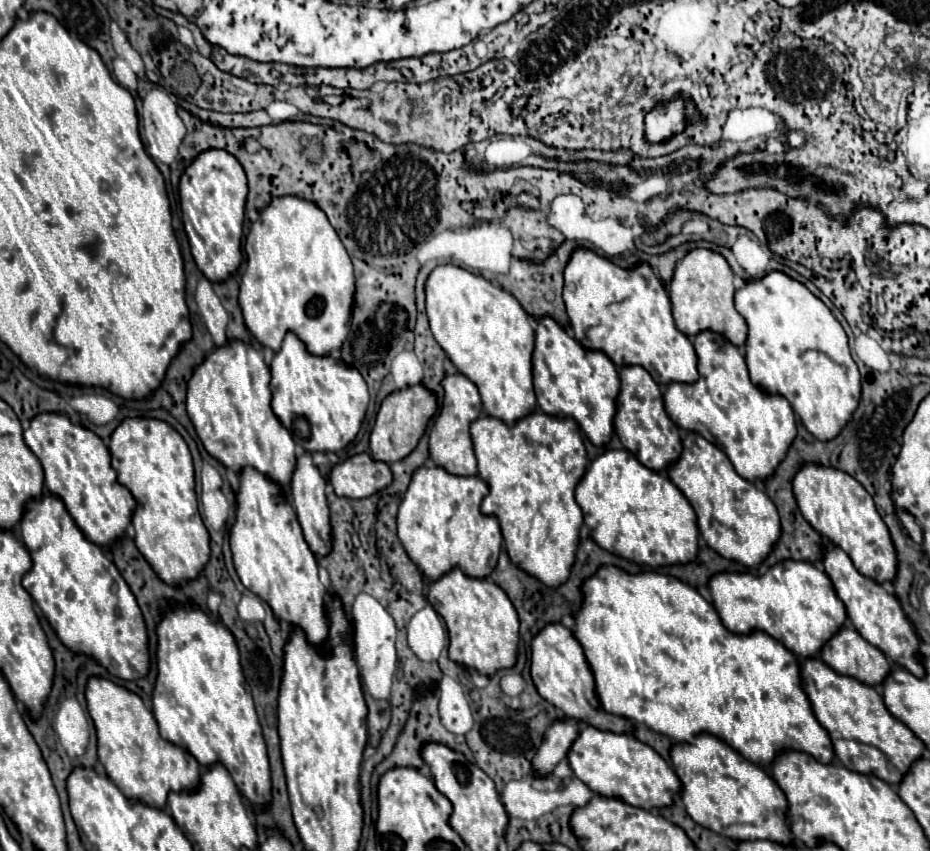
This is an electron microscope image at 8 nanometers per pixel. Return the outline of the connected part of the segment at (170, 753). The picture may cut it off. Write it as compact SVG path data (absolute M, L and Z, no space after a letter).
M89 677L87 687L85 687L85 699L87 699L87 709L89 715L93 719L95 725L95 733L97 733L97 755L101 765L105 767L107 775L115 781L115 785L125 793L125 797L129 801L143 801L151 807L165 807L167 805L167 793L169 791L181 791L181 789L193 789L199 783L199 775L201 775L201 765L199 761L181 745L175 745L171 741L165 741L159 735L157 729L157 721L151 713L151 709L147 709L147 705L143 703L143 699L139 695L135 695L133 691L105 679L105 677Z

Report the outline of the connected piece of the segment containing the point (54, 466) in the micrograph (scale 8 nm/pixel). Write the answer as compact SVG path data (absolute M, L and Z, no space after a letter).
M39 413L37 417L31 419L29 429L23 431L25 443L29 445L29 449L39 457L43 471L45 471L45 485L49 489L49 493L57 495L69 515L73 517L73 521L77 523L77 527L85 533L85 537L97 545L111 545L117 537L125 535L125 529L131 521L131 513L135 509L135 499L129 493L129 489L125 489L119 481L117 475L111 467L111 459L109 459L109 449L105 447L105 443L87 427L73 423L65 413Z

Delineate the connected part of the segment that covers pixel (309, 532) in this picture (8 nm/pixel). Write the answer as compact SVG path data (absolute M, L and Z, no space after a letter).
M307 451L297 457L297 465L295 465L295 471L291 477L291 503L297 513L299 523L303 527L303 535L305 535L305 541L309 543L311 551L315 555L327 555L331 549L331 535L329 535L331 527L329 527L329 509L327 509L327 501L325 501L325 477L315 467L313 455Z

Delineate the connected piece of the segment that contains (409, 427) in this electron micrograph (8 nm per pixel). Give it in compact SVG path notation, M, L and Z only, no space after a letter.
M413 385L413 387L395 391L389 397L385 397L385 401L379 407L379 413L375 417L375 427L369 437L369 447L371 447L373 459L383 461L383 463L395 463L395 461L405 459L417 447L417 443L419 443L421 435L425 433L425 427L435 411L437 411L435 397L421 385Z

